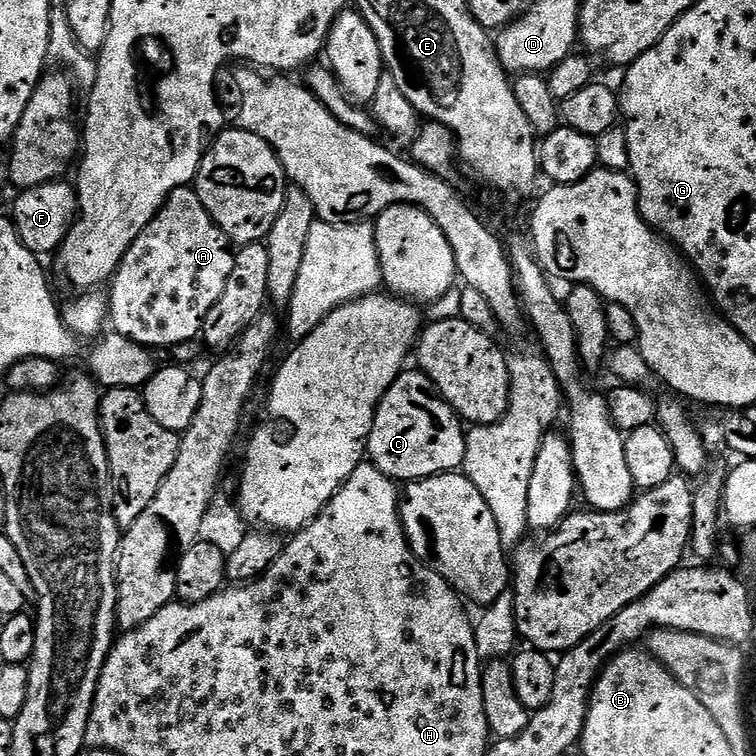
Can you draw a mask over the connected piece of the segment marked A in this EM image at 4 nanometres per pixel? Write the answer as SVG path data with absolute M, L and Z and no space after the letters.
M195 187L179 188L160 207L160 213L138 234L130 250L122 258L119 270L110 281L110 324L118 334L143 344L149 350L171 349L174 344L196 340L204 331L204 319L226 290L226 278L234 270L236 257L228 236L212 223L206 206L198 198Z

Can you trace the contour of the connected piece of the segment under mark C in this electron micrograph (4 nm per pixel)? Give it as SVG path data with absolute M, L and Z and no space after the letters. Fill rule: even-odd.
M405 370L386 390L374 414L366 452L382 474L397 482L411 482L457 471L464 463L465 435L465 425L441 398L428 375L419 370Z

